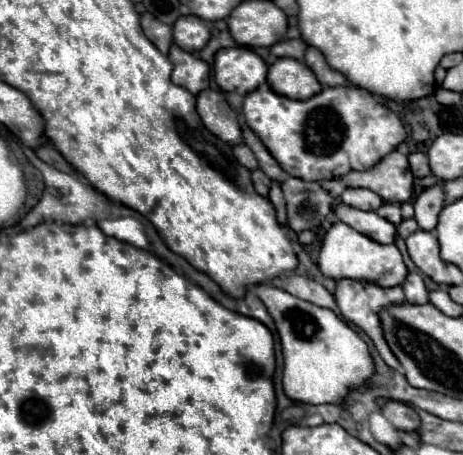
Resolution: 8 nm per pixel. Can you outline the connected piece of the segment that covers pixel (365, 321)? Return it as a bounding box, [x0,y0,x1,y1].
[335,279,405,369]

